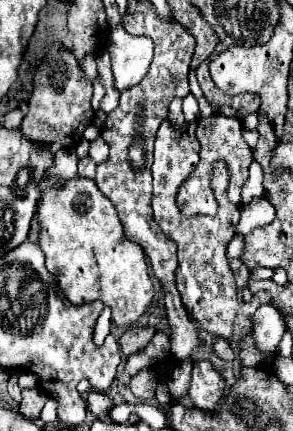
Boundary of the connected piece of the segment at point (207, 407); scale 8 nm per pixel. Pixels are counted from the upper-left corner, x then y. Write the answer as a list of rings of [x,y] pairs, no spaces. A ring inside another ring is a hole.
[[[208,361],[194,363],[188,395],[194,407],[202,411],[216,411],[224,395],[222,375]]]

